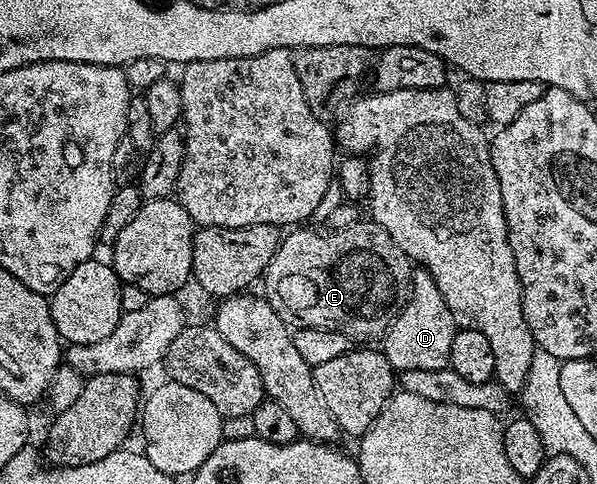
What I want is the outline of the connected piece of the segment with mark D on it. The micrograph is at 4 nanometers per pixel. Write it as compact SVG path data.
M417 268L411 274L409 298L404 308L393 317L379 346L397 372L411 368L449 368L451 340L455 340L458 329L456 320L451 316L451 308L447 308L447 300L443 300L443 292L439 292L433 277L426 270Z

